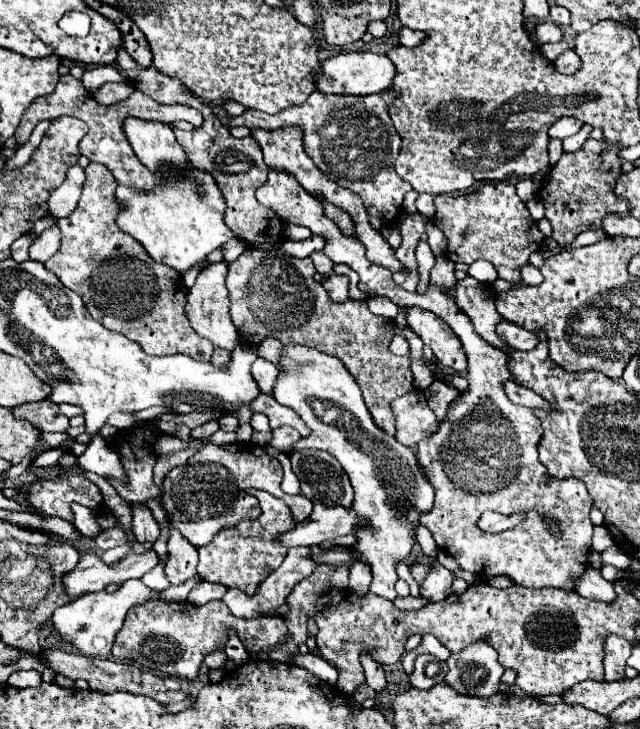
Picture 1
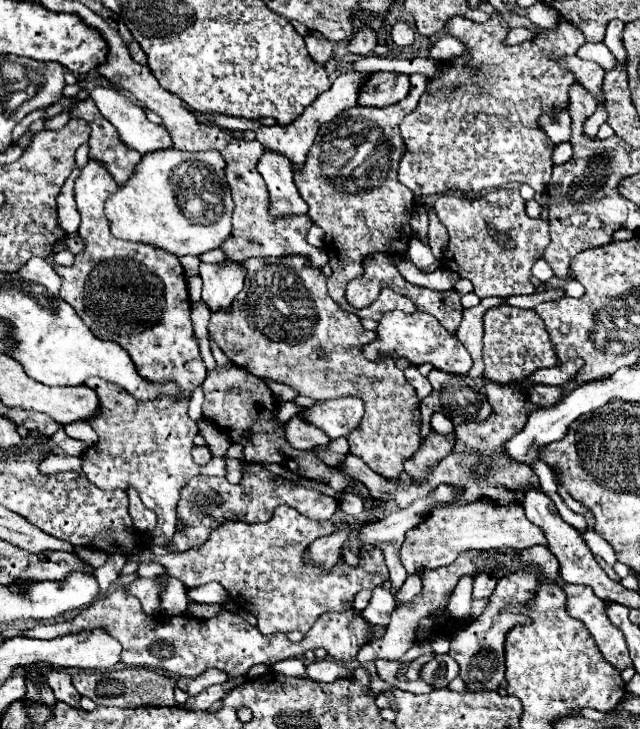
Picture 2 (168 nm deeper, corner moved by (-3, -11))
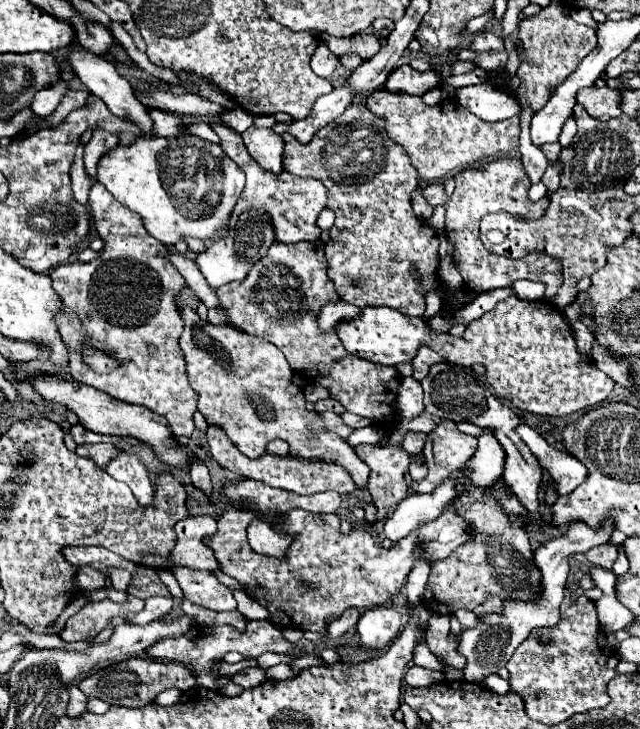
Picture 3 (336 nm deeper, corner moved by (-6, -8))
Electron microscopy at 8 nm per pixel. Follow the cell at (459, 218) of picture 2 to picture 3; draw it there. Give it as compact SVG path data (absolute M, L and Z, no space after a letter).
M503 157L497 161L485 163L481 167L459 171L455 175L455 191L451 195L451 201L445 207L445 233L455 245L453 263L459 269L465 281L465 287L473 291L489 291L495 287L511 287L511 283L517 279L529 279L529 281L539 281L545 285L545 299L551 299L561 287L563 283L561 265L553 257L527 255L523 259L507 259L501 255L489 253L479 239L479 221L483 219L483 215L491 211L513 211L515 215L521 215L529 220L539 219L544 215L551 203L549 197L531 201L527 195L529 187L531 187L531 181L523 169L521 159L513 159L513 157Z

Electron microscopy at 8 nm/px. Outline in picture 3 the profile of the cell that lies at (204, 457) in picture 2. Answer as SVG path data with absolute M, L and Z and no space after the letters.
M199 461L199 463L195 463L193 467L191 467L191 485L193 487L197 487L197 489L201 489L205 495L207 495L207 499L211 499L211 495L213 495L213 485L211 485L211 477L209 477L209 469L205 467L205 463L203 461Z

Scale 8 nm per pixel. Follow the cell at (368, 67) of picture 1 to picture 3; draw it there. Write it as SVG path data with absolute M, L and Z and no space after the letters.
M411 65L397 67L389 79L385 81L383 89L393 93L407 93L407 95L425 95L427 91L441 85L441 75L435 69L429 71L415 71Z

